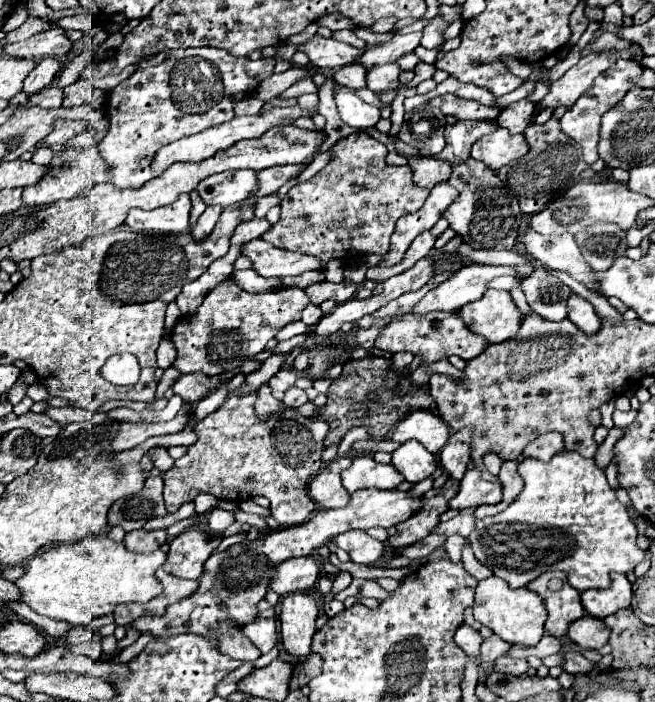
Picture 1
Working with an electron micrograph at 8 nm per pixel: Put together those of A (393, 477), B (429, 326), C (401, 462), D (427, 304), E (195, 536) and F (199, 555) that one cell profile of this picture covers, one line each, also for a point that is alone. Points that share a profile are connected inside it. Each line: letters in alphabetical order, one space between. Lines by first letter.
A
B
C
D
E F

